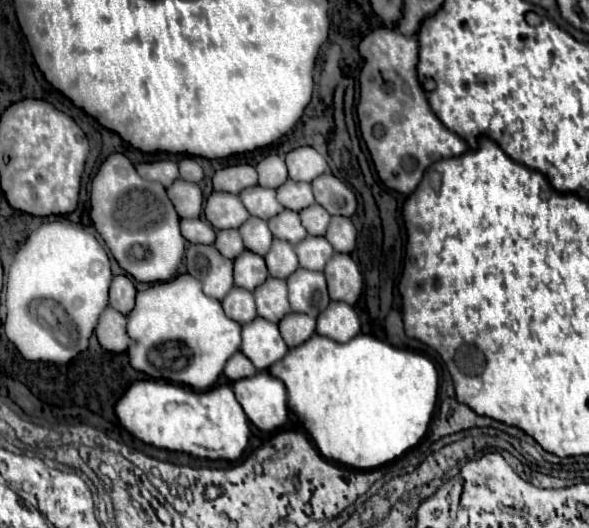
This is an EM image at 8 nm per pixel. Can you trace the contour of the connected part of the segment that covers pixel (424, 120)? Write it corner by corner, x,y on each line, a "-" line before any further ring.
387,27
375,29
367,37
363,37
363,41
359,43
359,55
363,55
363,61
365,61
361,75
359,75
363,99
357,107
361,135
371,153
371,159
373,159
379,179
389,189
403,193
403,195
409,195
415,191
419,179
423,177
423,171
427,169
427,165
433,159
461,155
467,151
467,143
463,139
459,139
459,135
455,135
453,131
443,127
443,123
439,123
437,115
431,111
431,107
425,99
425,93
417,81
417,69
415,69
417,67
417,49
419,49
419,43
415,37
405,37
399,31
387,29

